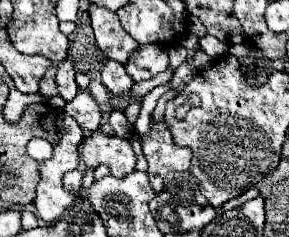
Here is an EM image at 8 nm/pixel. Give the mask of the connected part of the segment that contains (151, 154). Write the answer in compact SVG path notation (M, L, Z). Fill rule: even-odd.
M152 122L150 136L142 136L142 152L148 160L148 178L154 192L162 190L162 180L168 172L188 170L190 168L190 148L174 144L172 134L166 122Z

